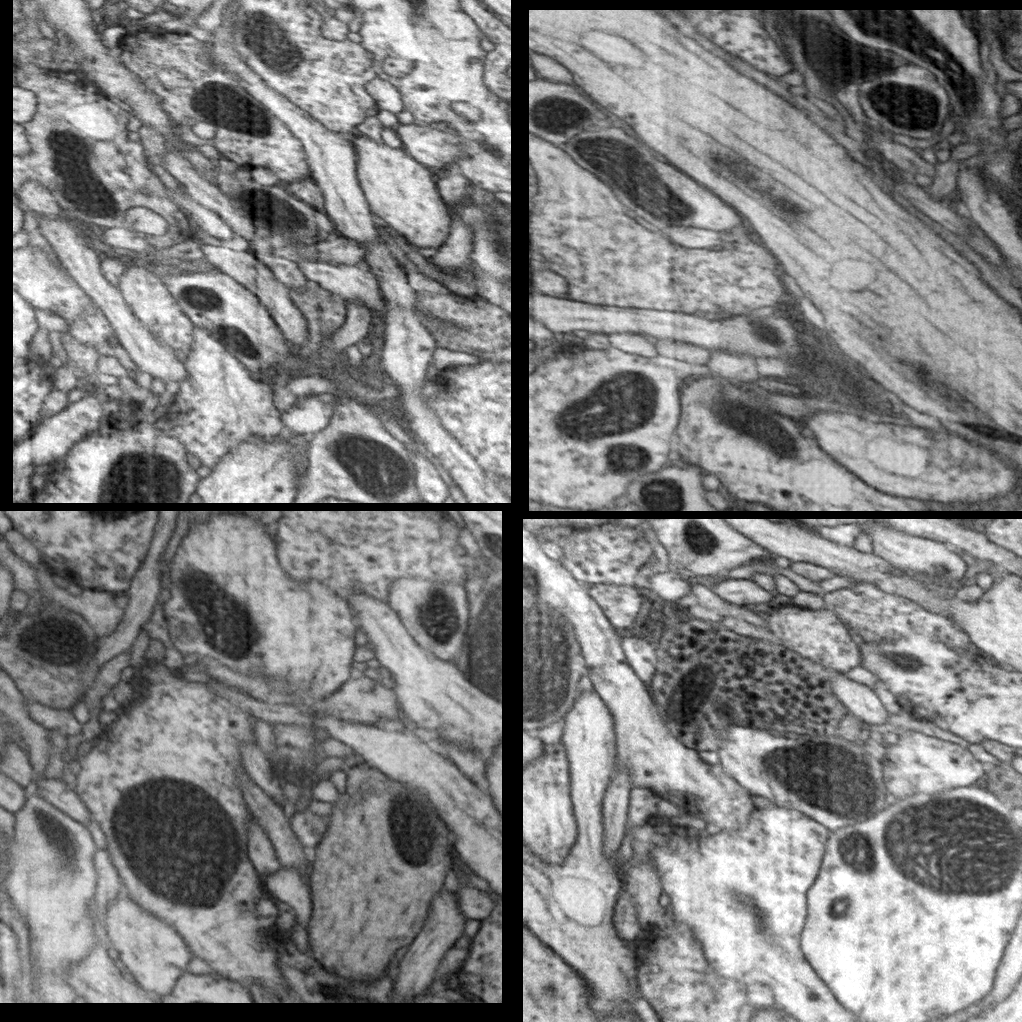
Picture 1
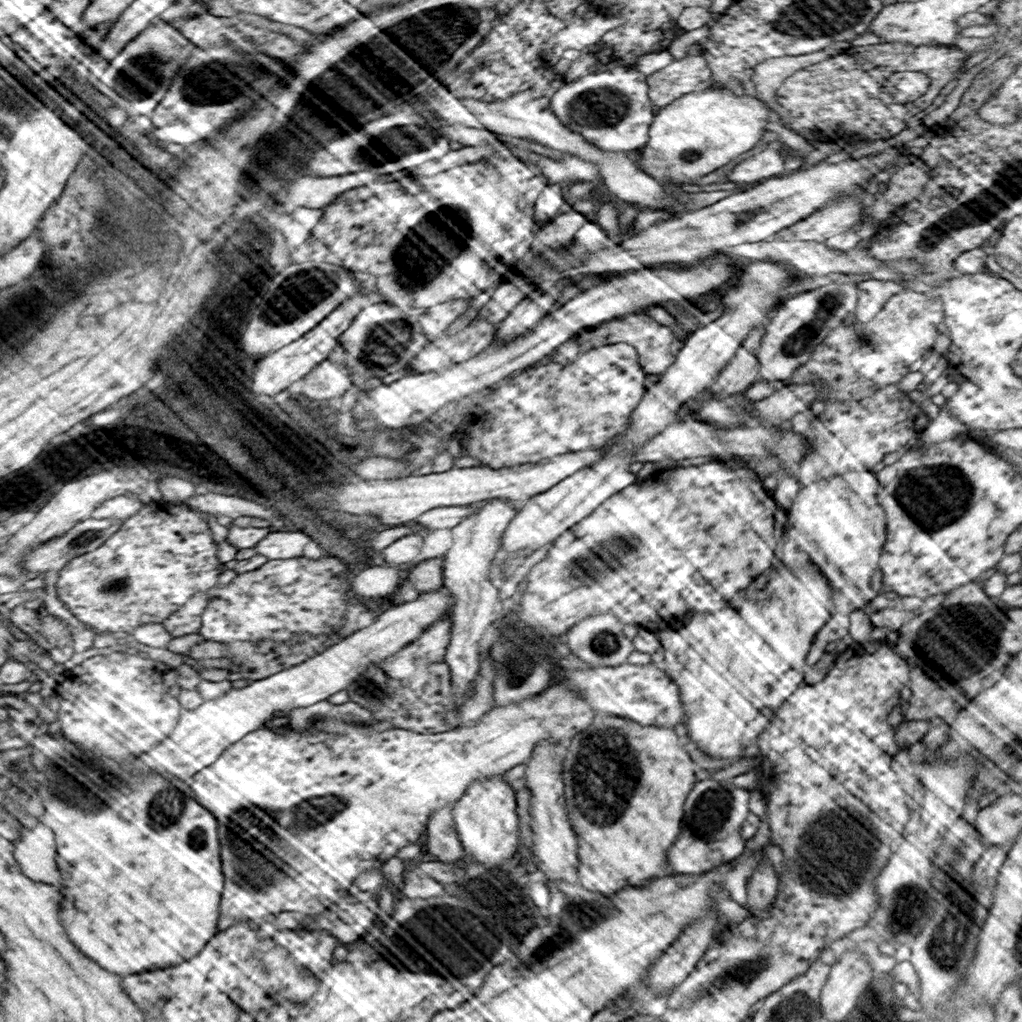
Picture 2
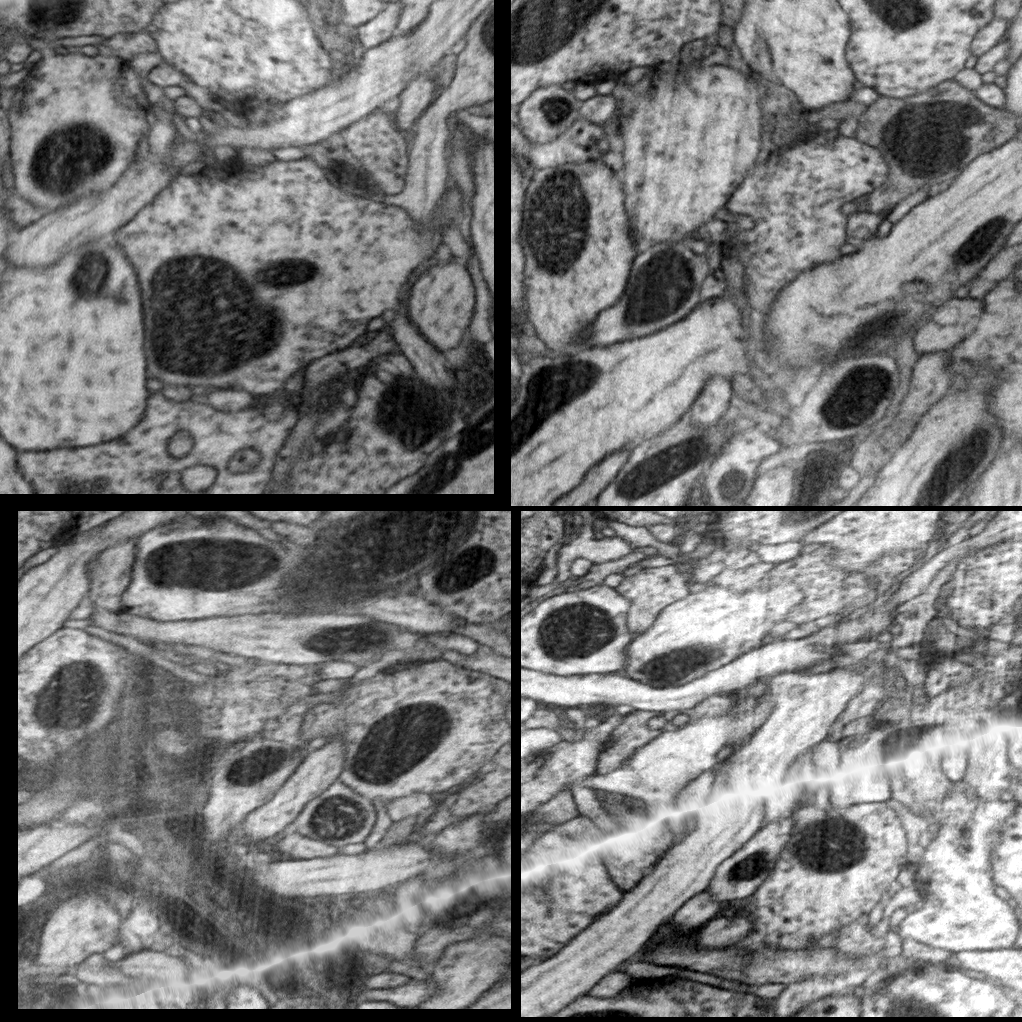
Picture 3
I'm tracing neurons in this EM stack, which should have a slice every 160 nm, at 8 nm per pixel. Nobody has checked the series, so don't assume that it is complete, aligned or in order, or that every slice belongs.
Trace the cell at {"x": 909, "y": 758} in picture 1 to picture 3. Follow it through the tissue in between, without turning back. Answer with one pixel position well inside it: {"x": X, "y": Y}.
{"x": 74, "y": 121}

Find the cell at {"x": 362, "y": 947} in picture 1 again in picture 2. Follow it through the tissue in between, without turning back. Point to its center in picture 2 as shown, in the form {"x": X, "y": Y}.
{"x": 626, "y": 780}

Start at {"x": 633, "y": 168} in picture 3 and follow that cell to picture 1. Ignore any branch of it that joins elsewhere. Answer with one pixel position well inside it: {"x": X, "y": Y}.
{"x": 228, "y": 600}

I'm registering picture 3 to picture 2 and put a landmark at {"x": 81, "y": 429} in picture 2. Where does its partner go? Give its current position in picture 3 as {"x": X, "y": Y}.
{"x": 50, "y": 874}

